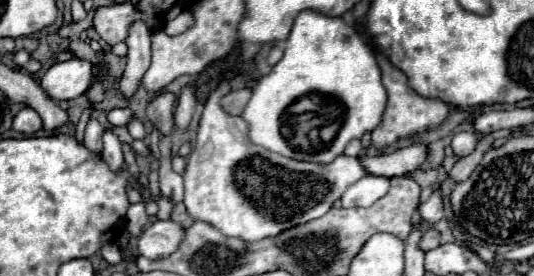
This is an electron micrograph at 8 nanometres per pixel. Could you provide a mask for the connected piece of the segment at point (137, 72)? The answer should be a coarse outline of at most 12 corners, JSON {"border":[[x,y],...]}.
{"border":[[135,21],[127,33],[121,91],[131,97],[151,63],[151,31]]}

